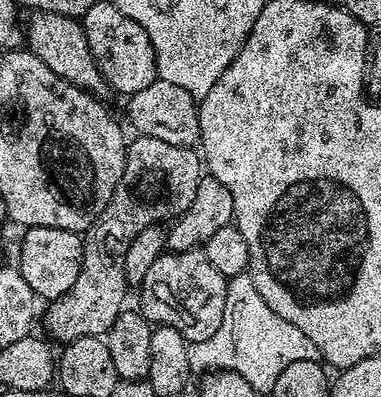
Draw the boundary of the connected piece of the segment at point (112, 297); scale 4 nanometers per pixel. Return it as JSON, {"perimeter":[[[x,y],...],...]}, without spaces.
{"perimeter":[[[144,135],[135,137],[135,140],[132,138],[128,142],[125,169],[115,196],[111,198],[111,204],[95,218],[93,226],[88,227],[85,232],[83,264],[77,281],[73,281],[73,289],[46,304],[47,316],[44,317],[43,323],[47,326],[46,334],[56,344],[66,345],[77,337],[106,336],[118,315],[125,310],[126,303],[123,302],[126,301],[129,292],[126,274],[123,271],[124,248],[139,230],[148,225],[162,224],[161,221],[167,214],[171,214],[171,217],[183,215],[197,193],[200,178],[201,159],[192,148],[165,145],[165,141],[157,141]]]}

